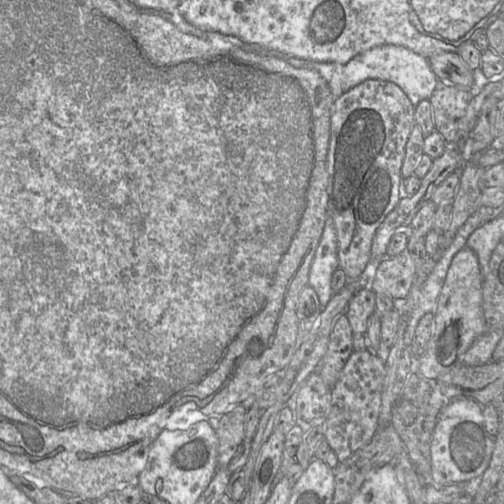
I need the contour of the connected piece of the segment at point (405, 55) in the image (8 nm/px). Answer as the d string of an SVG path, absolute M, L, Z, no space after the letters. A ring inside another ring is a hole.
M397 44L374 47L355 56L349 62L340 64L326 62L313 64L313 68L326 80L335 100L353 87L367 80L382 80L396 84L408 97L414 107L422 100L429 100L438 83L428 62L428 57Z

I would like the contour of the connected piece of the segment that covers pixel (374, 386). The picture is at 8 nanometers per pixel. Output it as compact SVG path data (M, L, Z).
M353 351L331 389L329 409L325 417L324 438L335 452L339 463L365 446L378 430L384 376L384 362L376 353Z

